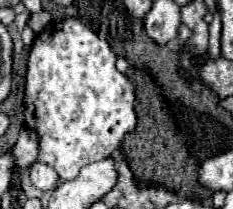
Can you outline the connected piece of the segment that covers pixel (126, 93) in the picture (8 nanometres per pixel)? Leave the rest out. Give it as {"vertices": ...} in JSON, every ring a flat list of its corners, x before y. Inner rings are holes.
{"vertices":[[65,19,65,21,55,21,55,23,49,23,41,33,39,37,35,39,33,43,33,49,29,53,29,61,27,61,27,83,25,83,25,127,29,129,35,129,39,131,41,135,41,141,39,141,39,161,51,165,59,177,63,181,67,179,73,179,77,177,77,173,81,171,83,165,87,163,93,163,93,161,101,161,105,157,109,157,121,143,121,139,125,137,125,133,129,133,129,129,133,129,133,125,137,123,137,117,135,117,135,87,133,83,115,69,115,53,109,49,109,45,101,45,101,39,89,29,85,27,81,21,77,19]]}

